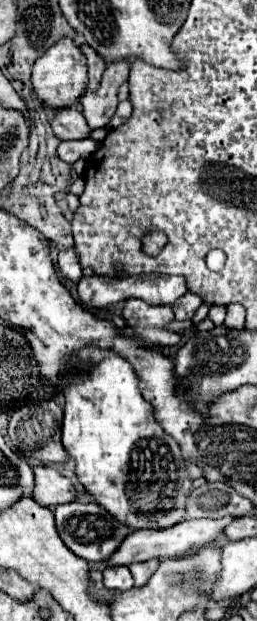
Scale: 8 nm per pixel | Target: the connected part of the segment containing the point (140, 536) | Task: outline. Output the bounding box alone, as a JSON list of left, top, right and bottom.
[104,517,232,565]

